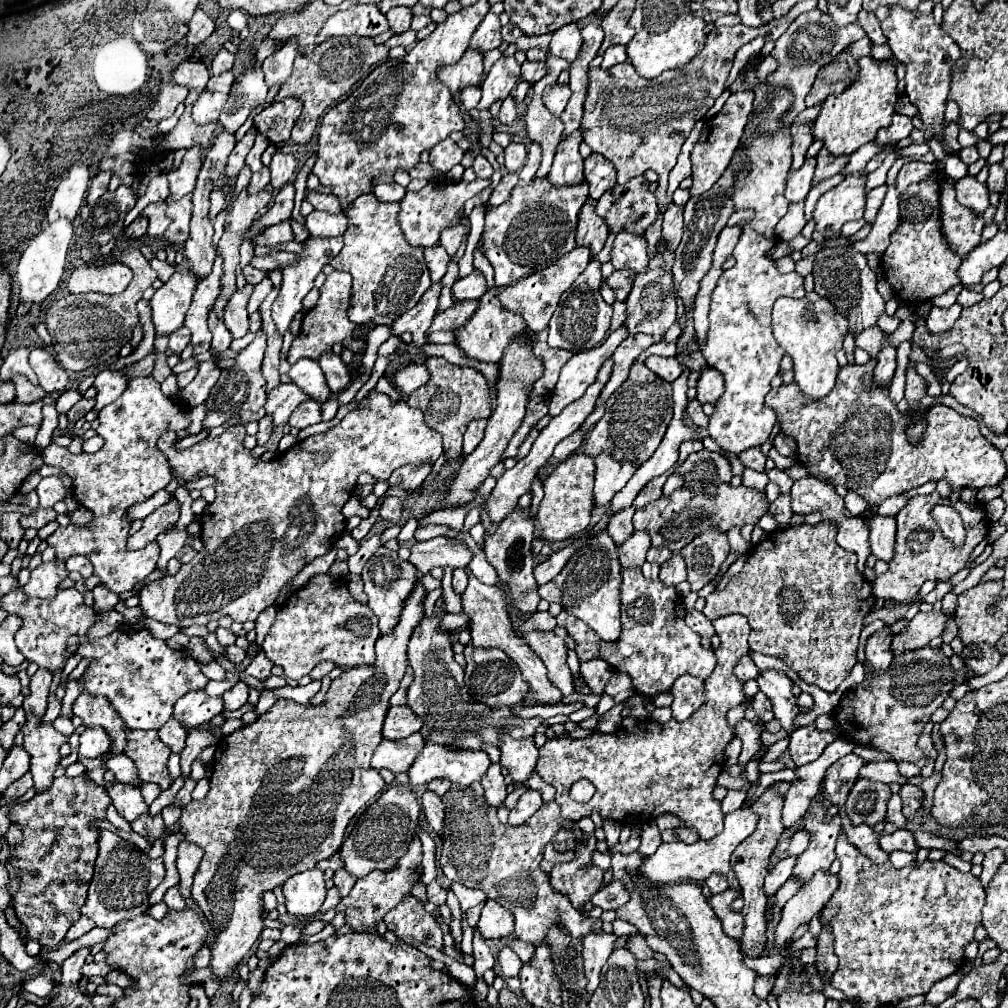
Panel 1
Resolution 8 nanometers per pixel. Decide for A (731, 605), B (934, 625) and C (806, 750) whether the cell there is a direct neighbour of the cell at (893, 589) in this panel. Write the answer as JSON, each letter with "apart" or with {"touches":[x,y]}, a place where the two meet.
{"A":{"touches":[872,591]},"B":"apart","C":"apart"}

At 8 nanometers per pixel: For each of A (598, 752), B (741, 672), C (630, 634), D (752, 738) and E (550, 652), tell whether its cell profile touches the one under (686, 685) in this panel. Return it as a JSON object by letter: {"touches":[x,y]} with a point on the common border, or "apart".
{"A":{"touches":[693,711]},"B":"apart","C":{"touches":[683,675]},"D":"apart","E":"apart"}

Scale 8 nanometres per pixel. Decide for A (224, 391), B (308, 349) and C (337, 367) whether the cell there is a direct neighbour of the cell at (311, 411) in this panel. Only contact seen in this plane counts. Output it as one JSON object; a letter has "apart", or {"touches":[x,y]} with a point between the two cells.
{"A":"apart","B":"apart","C":"apart"}

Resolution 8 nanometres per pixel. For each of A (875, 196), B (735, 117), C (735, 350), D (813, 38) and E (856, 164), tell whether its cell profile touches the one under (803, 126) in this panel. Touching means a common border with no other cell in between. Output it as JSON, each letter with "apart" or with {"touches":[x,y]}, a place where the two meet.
{"A":"apart","B":"apart","C":{"touches":[791,146]},"D":{"touches":[798,113]},"E":"apart"}

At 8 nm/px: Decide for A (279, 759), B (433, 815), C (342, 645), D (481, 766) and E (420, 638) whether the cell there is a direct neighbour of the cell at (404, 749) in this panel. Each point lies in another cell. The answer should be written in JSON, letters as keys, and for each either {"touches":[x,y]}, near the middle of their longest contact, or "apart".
{"A":{"touches":[372,756]},"B":"apart","C":"apart","D":{"touches":[416,757]},"E":{"touches":[423,737]}}

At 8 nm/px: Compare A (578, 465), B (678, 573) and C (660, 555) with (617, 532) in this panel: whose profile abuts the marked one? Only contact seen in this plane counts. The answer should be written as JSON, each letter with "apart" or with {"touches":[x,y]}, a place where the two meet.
{"A":"apart","B":"apart","C":"apart"}

